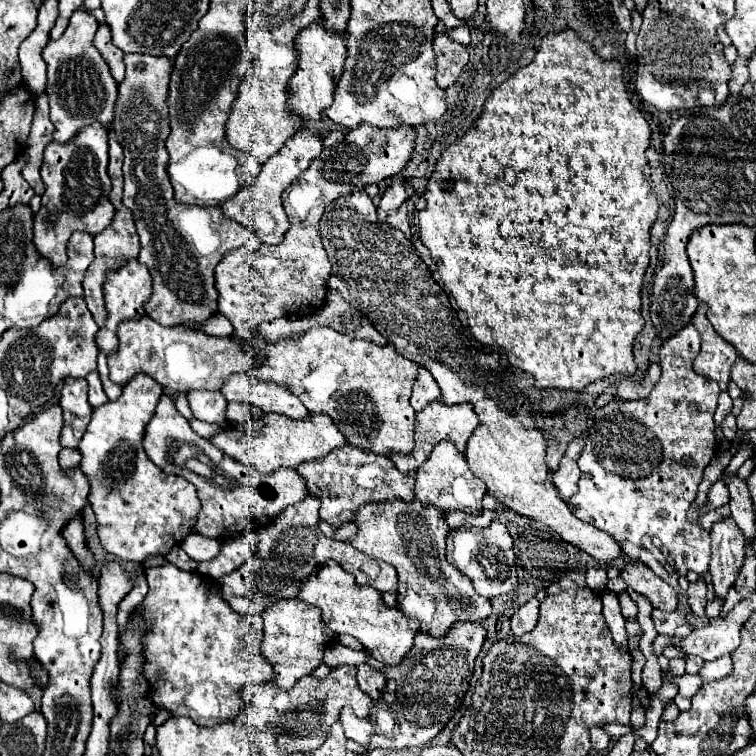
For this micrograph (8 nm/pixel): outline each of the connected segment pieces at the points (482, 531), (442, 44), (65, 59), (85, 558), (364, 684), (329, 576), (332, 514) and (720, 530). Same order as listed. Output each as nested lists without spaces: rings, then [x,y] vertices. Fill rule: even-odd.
[[[492,520],[492,524],[488,528],[454,528],[448,532],[448,548],[446,548],[446,558],[450,560],[450,564],[454,564],[460,572],[464,572],[472,584],[474,590],[480,596],[486,596],[490,600],[514,592],[520,588],[520,566],[518,566],[518,546],[514,542],[514,538],[510,536],[508,528],[500,522],[500,520]]]
[[[438,34],[434,38],[436,52],[436,84],[448,84],[448,80],[456,82],[462,68],[468,64],[468,50],[454,42],[446,34]]]
[[[78,8],[70,16],[64,34],[58,40],[48,42],[44,48],[44,60],[48,64],[46,92],[50,96],[50,120],[56,126],[56,142],[68,142],[78,134],[78,130],[90,126],[92,122],[102,122],[104,126],[108,126],[114,118],[118,86],[110,74],[106,60],[94,46],[96,30],[96,18],[88,14],[88,10]]]
[[[74,518],[68,522],[68,526],[62,530],[62,536],[66,538],[70,550],[76,554],[76,558],[82,562],[82,566],[90,572],[94,568],[94,556],[86,544],[86,536],[84,536],[84,530],[82,530],[84,522]]]
[[[360,664],[356,678],[358,678],[360,690],[366,692],[372,700],[380,700],[382,698],[386,676],[380,670],[376,670],[376,668],[368,666],[368,664]]]
[[[330,560],[316,574],[308,576],[302,586],[298,600],[304,600],[322,610],[326,626],[336,634],[350,634],[364,644],[368,654],[386,666],[396,666],[414,646],[414,636],[420,630],[418,620],[404,616],[398,608],[384,604],[382,594],[368,584],[358,586],[338,562]]]
[[[350,444],[344,448],[332,450],[330,454],[320,456],[318,460],[300,464],[298,474],[304,476],[310,494],[320,498],[320,502],[322,502],[320,518],[336,528],[340,528],[344,522],[350,522],[354,512],[368,502],[394,500],[396,496],[405,502],[411,502],[415,497],[416,470],[412,474],[400,474],[386,456],[380,456],[374,452],[364,452]],[[378,480],[382,482],[382,486],[374,488],[374,484]]]
[[[722,518],[712,526],[712,558],[708,564],[708,572],[712,576],[712,586],[716,598],[726,600],[728,590],[734,586],[738,572],[744,564],[744,544],[746,538],[742,530],[734,524],[734,520]]]

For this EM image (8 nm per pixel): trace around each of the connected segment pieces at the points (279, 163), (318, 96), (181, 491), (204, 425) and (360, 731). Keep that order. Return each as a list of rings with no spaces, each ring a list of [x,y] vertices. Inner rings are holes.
[[[300,128],[294,134],[294,138],[290,138],[272,158],[268,158],[268,162],[262,166],[260,174],[256,176],[256,180],[251,185],[242,187],[236,195],[222,204],[224,216],[230,216],[232,220],[236,220],[240,224],[252,226],[266,246],[280,244],[286,230],[290,228],[290,222],[282,208],[280,196],[310,166],[310,162],[322,152],[322,148],[324,148],[322,136],[316,130]]]
[[[318,18],[314,24],[306,26],[302,32],[298,32],[298,36],[294,38],[294,44],[298,48],[300,66],[294,74],[294,78],[290,80],[288,104],[304,118],[304,124],[308,124],[310,120],[314,120],[314,122],[320,120],[324,108],[328,108],[332,104],[334,86],[340,80],[344,60],[346,60],[346,44],[344,44],[342,34],[334,34],[328,28],[324,28],[322,18]]]
[[[140,372],[130,380],[130,384],[126,384],[126,388],[122,388],[120,398],[108,400],[106,404],[94,408],[88,430],[80,442],[80,468],[90,480],[90,504],[98,520],[100,542],[106,552],[118,556],[124,562],[144,562],[148,556],[168,554],[174,546],[182,544],[182,540],[192,532],[196,516],[200,512],[196,488],[190,482],[182,480],[182,476],[166,474],[156,468],[156,464],[144,452],[144,428],[150,422],[150,416],[154,414],[160,394],[162,386],[150,376],[144,376],[144,372]]]
[[[190,420],[190,426],[194,428],[194,432],[198,432],[202,438],[208,438],[218,434],[224,426],[222,424],[208,424],[208,422],[200,422],[200,420]]]
[[[343,708],[340,717],[340,722],[344,726],[346,738],[366,746],[370,742],[370,736],[374,734],[374,722],[370,718],[358,718],[350,708]]]

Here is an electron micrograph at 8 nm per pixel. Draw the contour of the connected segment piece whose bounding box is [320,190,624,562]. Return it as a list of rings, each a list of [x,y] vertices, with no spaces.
[[[354,190],[348,202],[350,206],[326,208],[320,220],[322,242],[332,262],[328,288],[338,290],[346,302],[364,312],[398,354],[424,366],[438,382],[444,404],[472,402],[482,424],[468,440],[466,460],[474,476],[484,480],[490,496],[516,514],[546,524],[598,562],[620,558],[624,552],[614,536],[580,522],[560,500],[548,478],[544,432],[532,420],[528,398],[518,390],[508,368],[500,364],[500,354],[474,340],[462,326],[446,292],[436,284],[412,242],[378,220],[372,198],[364,190]]]

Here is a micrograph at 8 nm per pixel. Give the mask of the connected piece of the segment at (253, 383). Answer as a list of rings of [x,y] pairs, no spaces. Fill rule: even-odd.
[[[234,374],[226,380],[222,394],[228,402],[246,402],[266,414],[278,412],[292,420],[302,420],[306,416],[306,406],[278,384],[270,384],[246,374]]]

